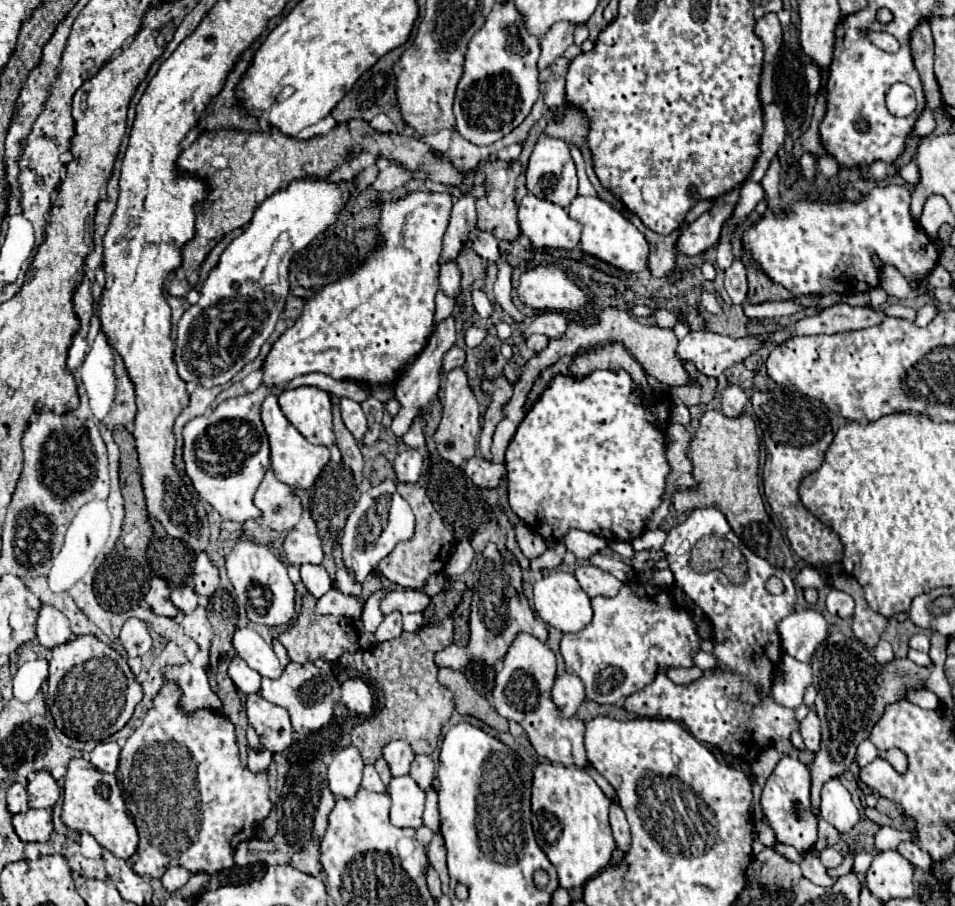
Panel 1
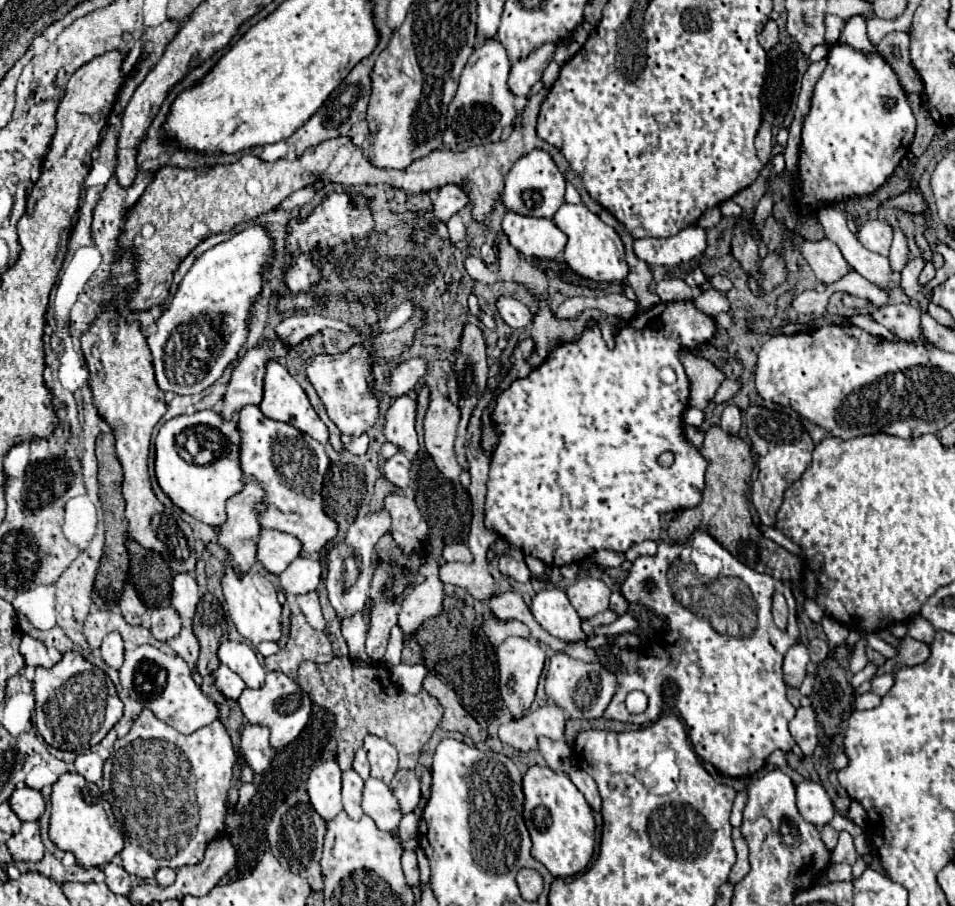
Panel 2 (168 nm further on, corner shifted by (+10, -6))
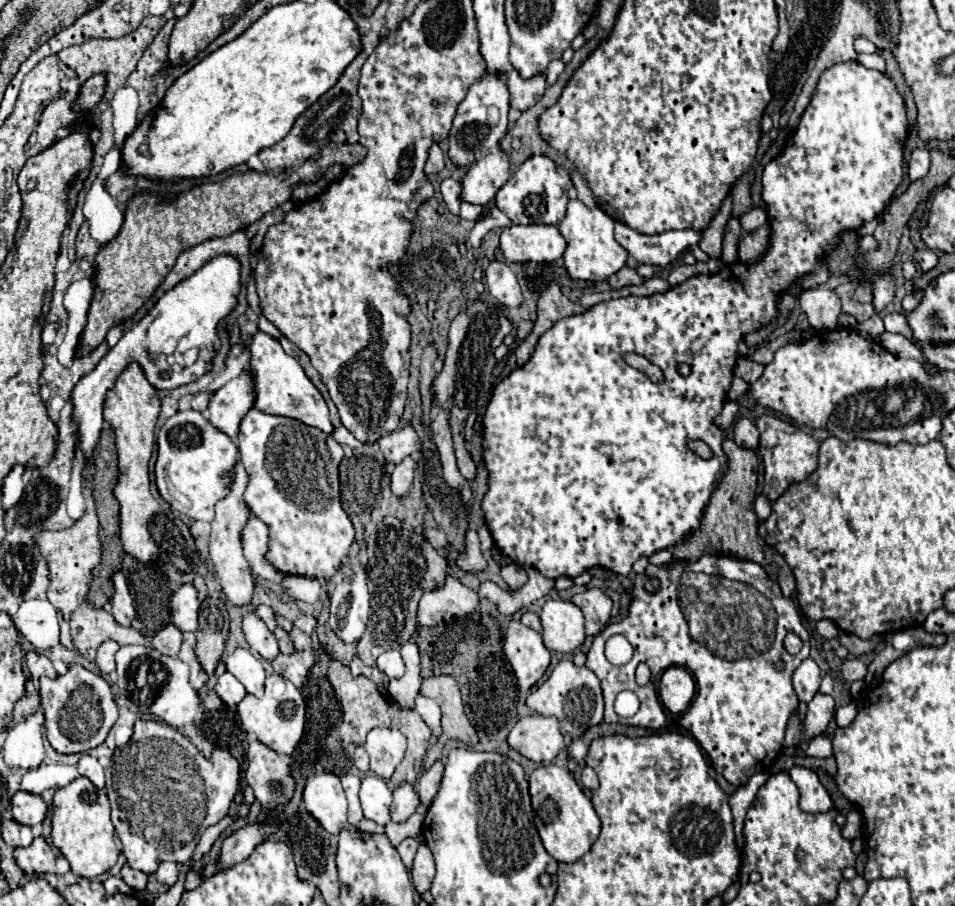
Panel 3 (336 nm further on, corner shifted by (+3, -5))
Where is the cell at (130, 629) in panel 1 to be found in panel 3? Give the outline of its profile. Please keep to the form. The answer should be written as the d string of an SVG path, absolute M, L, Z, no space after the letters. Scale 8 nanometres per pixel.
M104 641L98 651L96 651L96 665L102 673L112 673L116 669L116 661L114 661L114 655L118 651L118 645L114 641Z

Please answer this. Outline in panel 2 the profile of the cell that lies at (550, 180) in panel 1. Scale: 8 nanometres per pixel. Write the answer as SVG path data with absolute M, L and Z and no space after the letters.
M533 150L519 158L511 172L505 178L505 190L503 190L503 202L507 210L525 214L525 216L543 216L543 218L553 218L559 206L565 202L565 178L559 172L557 164L553 162L551 154L545 150Z

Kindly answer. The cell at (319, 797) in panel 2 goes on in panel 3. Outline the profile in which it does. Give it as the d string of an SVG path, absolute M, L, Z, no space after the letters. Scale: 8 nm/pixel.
M334 773L312 775L304 787L302 801L306 811L332 835L338 835L340 829L352 829L346 823L346 795L340 785L340 779Z

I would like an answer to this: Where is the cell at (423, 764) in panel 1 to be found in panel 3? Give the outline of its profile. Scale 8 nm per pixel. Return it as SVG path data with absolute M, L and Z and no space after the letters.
M406 783L402 787L396 787L394 789L394 801L392 801L392 807L390 807L390 817L394 823L404 823L418 807L420 799L418 799L418 793L414 791L414 785Z

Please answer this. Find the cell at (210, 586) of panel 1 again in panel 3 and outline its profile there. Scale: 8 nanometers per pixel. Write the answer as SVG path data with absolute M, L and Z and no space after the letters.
M192 583L178 587L178 591L170 597L172 609L172 623L182 631L196 631L198 629L198 597Z

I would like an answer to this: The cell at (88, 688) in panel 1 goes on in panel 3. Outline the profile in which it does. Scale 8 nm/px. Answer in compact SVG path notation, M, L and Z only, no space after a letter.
M72 665L66 675L56 677L54 681L48 677L40 679L40 703L44 707L46 715L46 729L48 729L48 741L58 753L84 753L88 749L98 747L104 743L110 727L118 719L118 707L114 703L110 685L96 673L84 669L82 665Z

